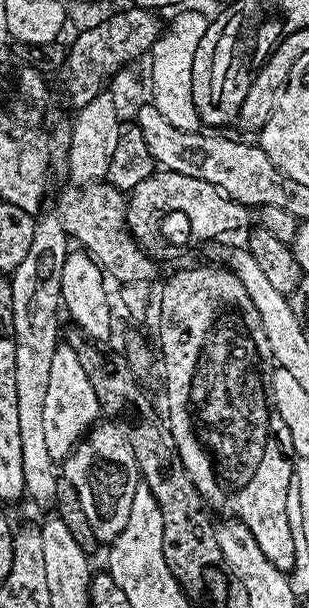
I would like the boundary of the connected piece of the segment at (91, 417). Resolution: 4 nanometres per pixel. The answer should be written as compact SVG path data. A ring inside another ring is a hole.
M61 343L54 351L54 359L50 363L50 380L46 386L46 404L42 414L46 447L50 450L50 459L57 463L63 462L64 458L72 452L73 445L78 444L84 438L84 434L101 420L101 417L100 400L78 359L76 349L66 343Z

